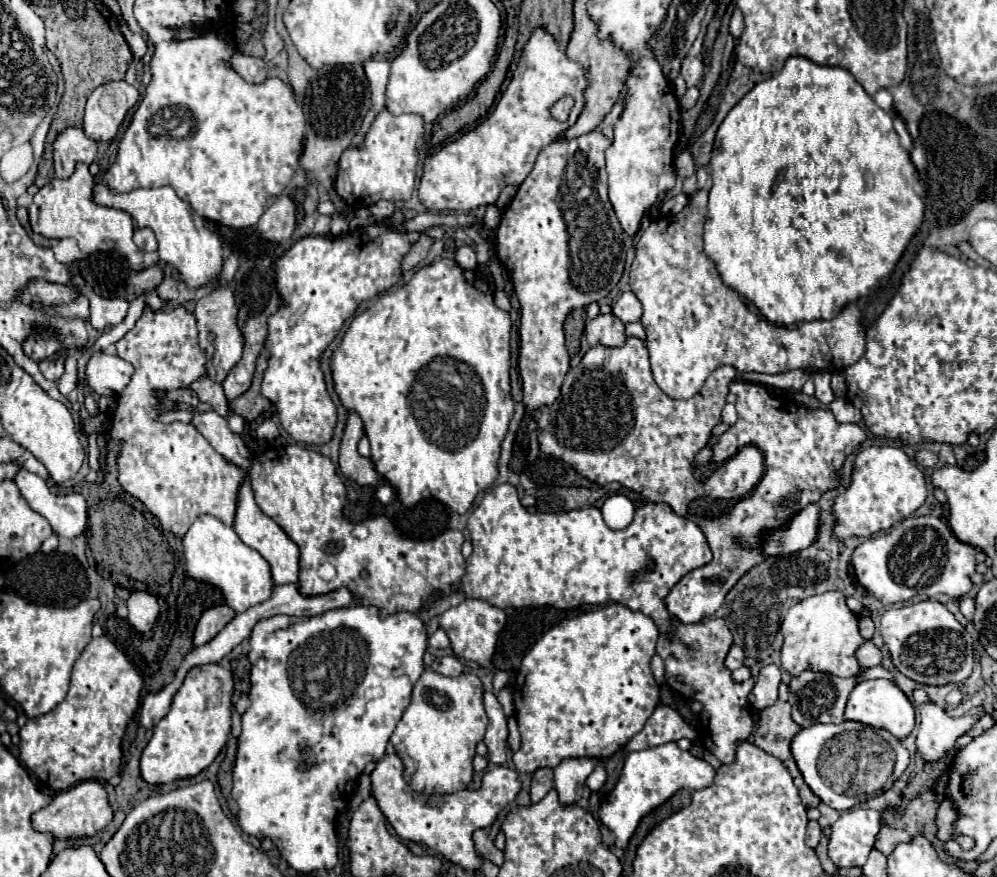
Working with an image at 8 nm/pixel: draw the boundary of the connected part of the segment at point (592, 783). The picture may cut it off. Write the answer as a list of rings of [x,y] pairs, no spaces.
[[[600,763],[600,765],[596,767],[596,771],[586,779],[586,787],[590,787],[592,791],[598,791],[598,789],[604,785],[604,781],[606,781],[606,769],[604,769],[604,765]]]

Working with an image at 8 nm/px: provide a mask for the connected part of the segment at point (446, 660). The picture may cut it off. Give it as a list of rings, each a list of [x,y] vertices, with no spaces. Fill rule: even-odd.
[[[446,655],[446,657],[438,657],[434,659],[434,663],[430,665],[436,673],[446,675],[446,677],[458,677],[462,673],[462,663],[458,661],[458,657],[454,655]]]

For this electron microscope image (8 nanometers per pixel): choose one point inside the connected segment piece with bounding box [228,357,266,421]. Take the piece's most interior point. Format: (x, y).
(250, 405)

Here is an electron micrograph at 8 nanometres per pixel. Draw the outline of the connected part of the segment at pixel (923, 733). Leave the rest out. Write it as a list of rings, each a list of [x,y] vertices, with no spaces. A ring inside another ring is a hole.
[[[924,703],[920,707],[920,719],[916,737],[918,753],[926,763],[936,763],[944,759],[954,747],[954,741],[978,721],[978,715],[950,717],[940,705]]]

